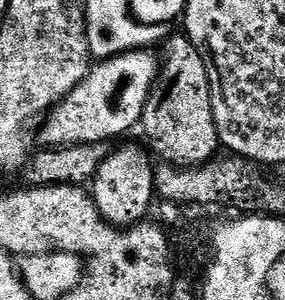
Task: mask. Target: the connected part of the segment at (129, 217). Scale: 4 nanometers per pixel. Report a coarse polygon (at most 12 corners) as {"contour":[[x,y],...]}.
{"contour":[[136,144],[109,151],[90,195],[109,224],[139,224],[156,191]]}

